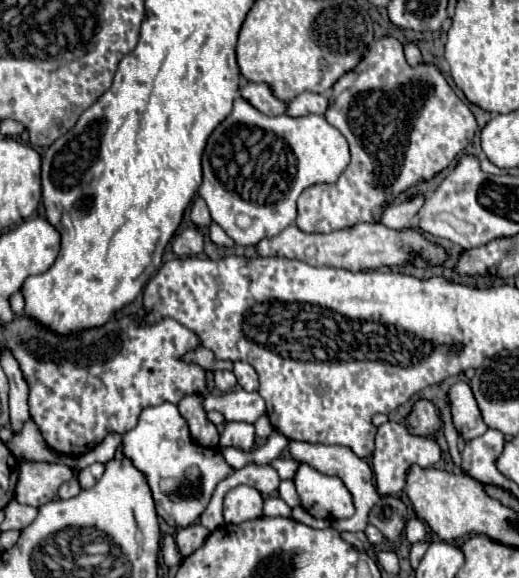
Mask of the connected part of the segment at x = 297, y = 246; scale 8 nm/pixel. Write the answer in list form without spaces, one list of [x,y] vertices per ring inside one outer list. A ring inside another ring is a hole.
[[[295,224],[287,226],[273,238],[265,238],[257,244],[261,256],[285,256],[307,262],[309,266],[333,266],[351,272],[377,270],[383,266],[407,266],[413,258],[421,256],[429,264],[443,264],[447,252],[441,246],[431,244],[415,230],[389,230],[383,224],[357,224],[347,230],[337,230],[331,234],[305,234]]]

